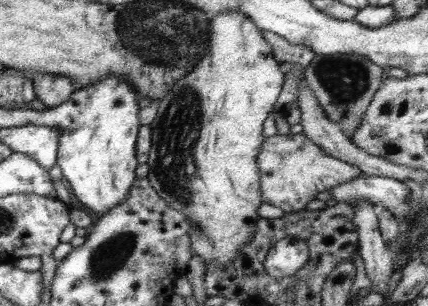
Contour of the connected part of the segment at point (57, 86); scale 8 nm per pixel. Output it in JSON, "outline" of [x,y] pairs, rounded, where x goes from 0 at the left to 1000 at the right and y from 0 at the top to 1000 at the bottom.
{"outline":[[[86,239],[72,258],[79,268],[89,327],[100,333],[110,353],[129,353],[152,337],[178,297],[164,252]]]}

